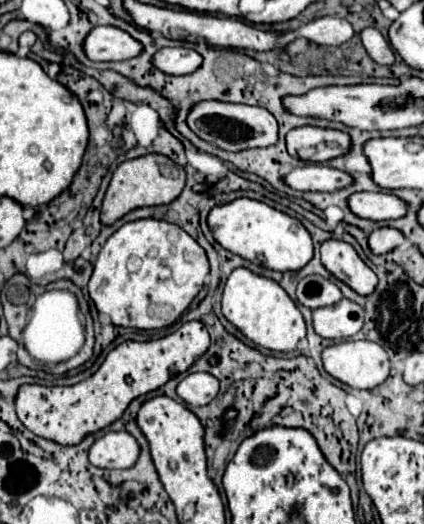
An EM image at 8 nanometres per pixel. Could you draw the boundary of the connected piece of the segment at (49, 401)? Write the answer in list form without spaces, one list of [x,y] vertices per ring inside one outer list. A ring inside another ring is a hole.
[[[188,321],[160,339],[124,341],[106,355],[100,369],[86,381],[68,387],[22,385],[16,395],[18,419],[38,437],[52,439],[60,445],[76,445],[88,433],[120,419],[134,397],[154,391],[174,375],[184,373],[200,355],[204,355],[208,345],[210,337],[200,321]]]

